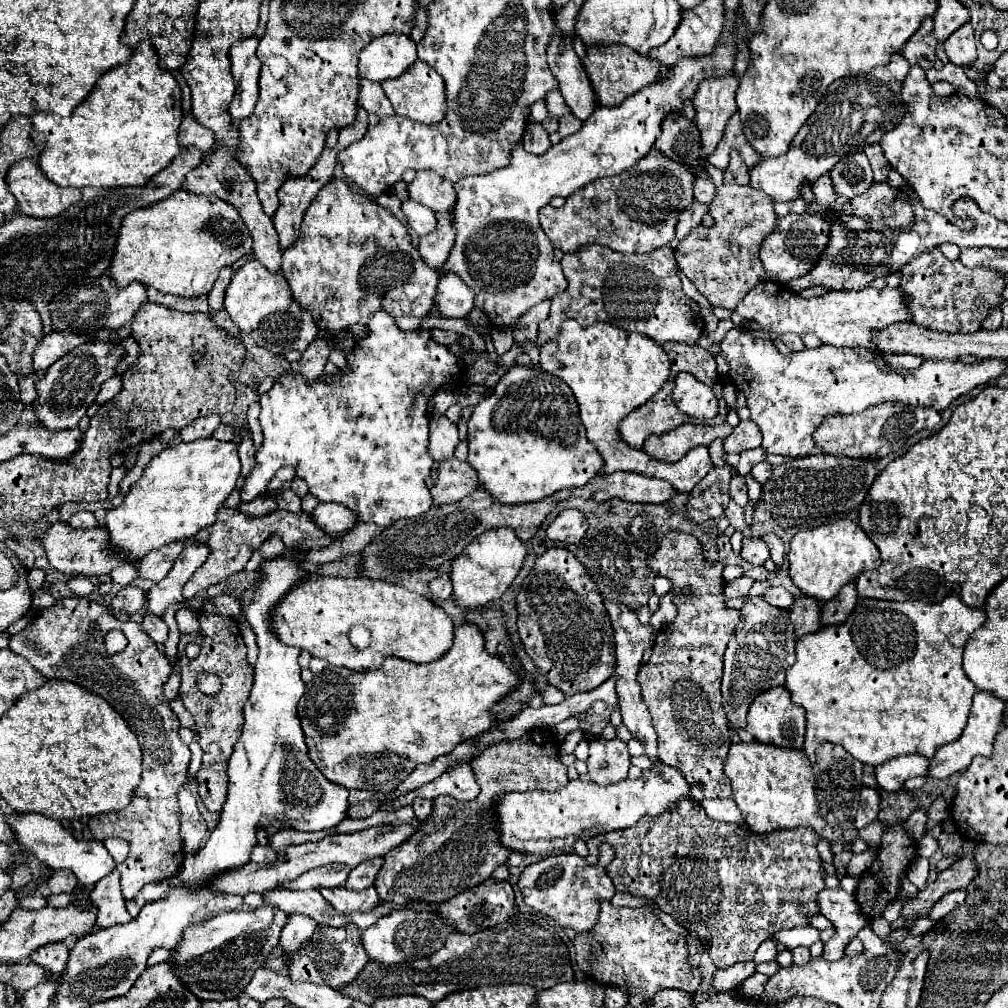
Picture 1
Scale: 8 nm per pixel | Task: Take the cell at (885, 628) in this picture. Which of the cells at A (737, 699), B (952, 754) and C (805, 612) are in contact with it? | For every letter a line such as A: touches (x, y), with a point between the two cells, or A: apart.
A: touches (793, 662)
B: touches (963, 728)
C: touches (810, 633)

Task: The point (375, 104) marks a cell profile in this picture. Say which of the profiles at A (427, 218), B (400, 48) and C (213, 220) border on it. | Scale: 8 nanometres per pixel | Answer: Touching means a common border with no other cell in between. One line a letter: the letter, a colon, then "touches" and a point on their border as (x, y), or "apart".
A: apart
B: touches (371, 79)
C: apart

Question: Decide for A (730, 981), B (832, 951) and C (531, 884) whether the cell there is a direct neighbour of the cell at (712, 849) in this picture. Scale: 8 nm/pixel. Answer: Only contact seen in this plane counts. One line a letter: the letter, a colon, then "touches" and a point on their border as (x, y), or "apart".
A: touches (735, 963)
B: touches (817, 898)
C: touches (612, 881)

